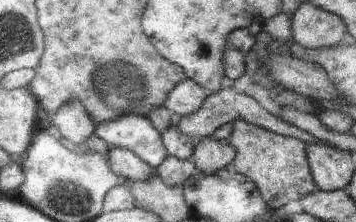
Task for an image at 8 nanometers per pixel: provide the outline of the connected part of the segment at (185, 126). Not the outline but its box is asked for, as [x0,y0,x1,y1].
[178,88,336,147]

